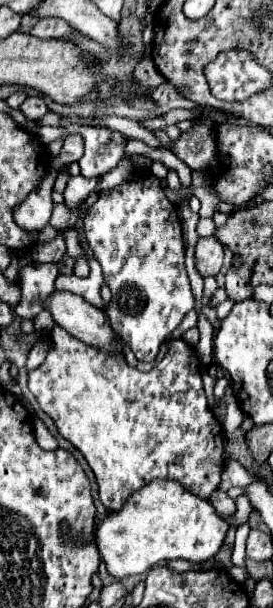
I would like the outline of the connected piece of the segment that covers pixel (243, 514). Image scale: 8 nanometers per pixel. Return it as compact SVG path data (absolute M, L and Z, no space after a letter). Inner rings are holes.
M241 495L241 497L237 497L237 513L235 513L235 521L229 521L233 527L237 527L237 525L241 525L247 517L249 517L249 513L253 511L253 507L251 507L251 503Z

